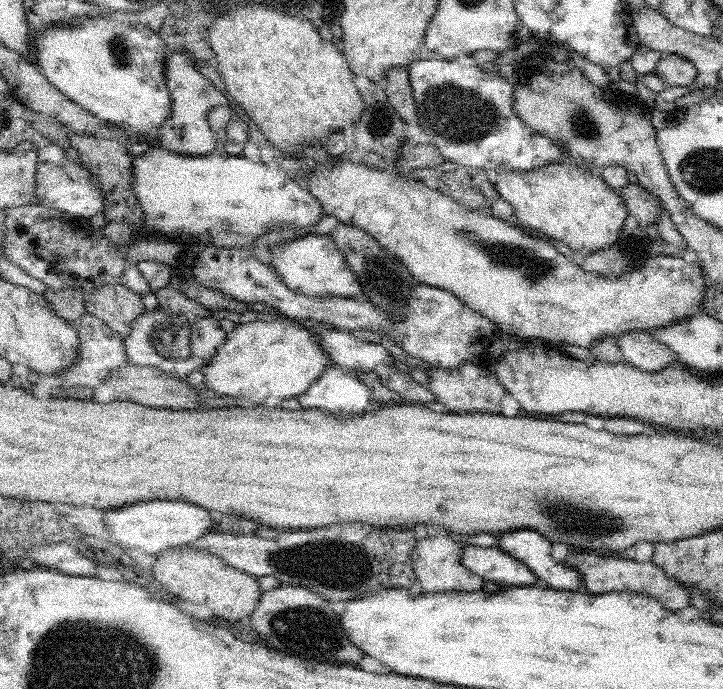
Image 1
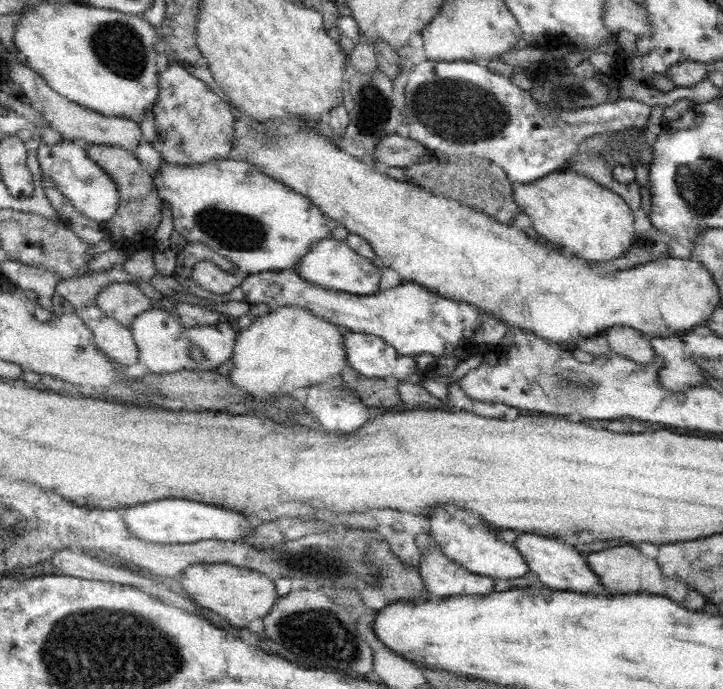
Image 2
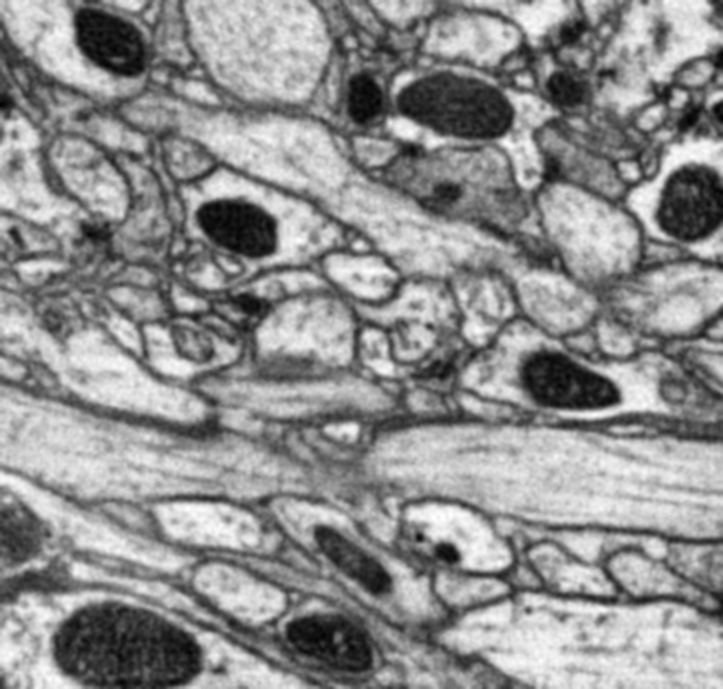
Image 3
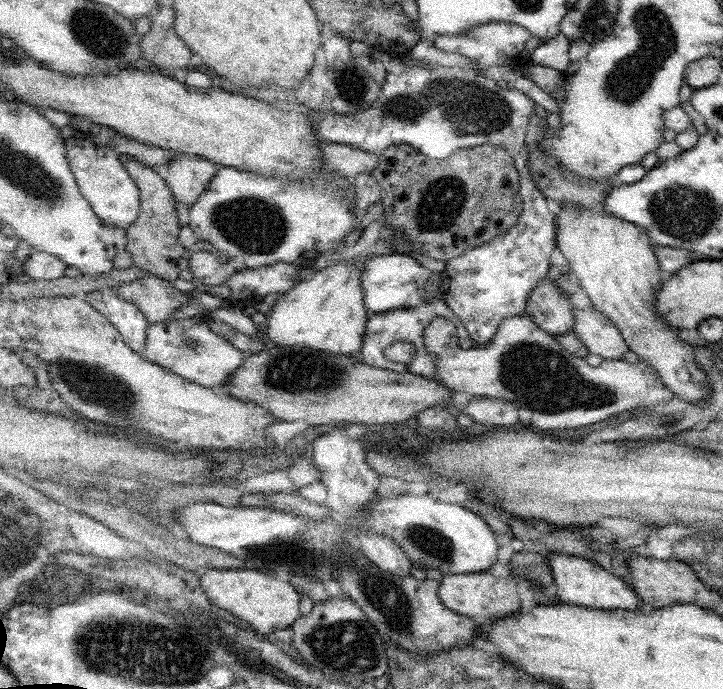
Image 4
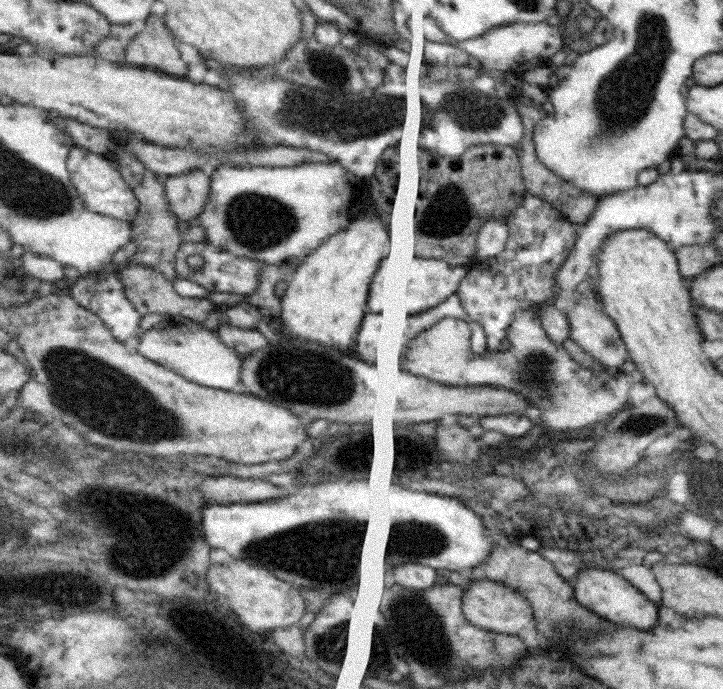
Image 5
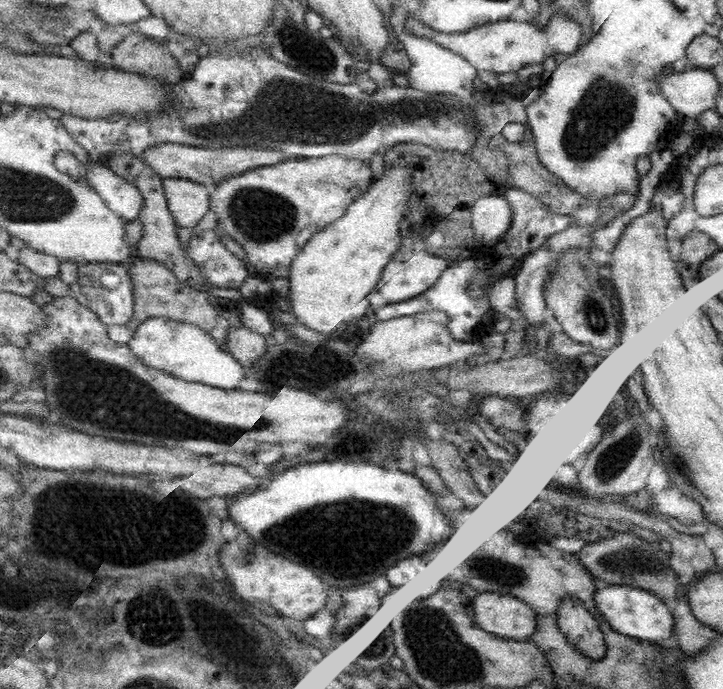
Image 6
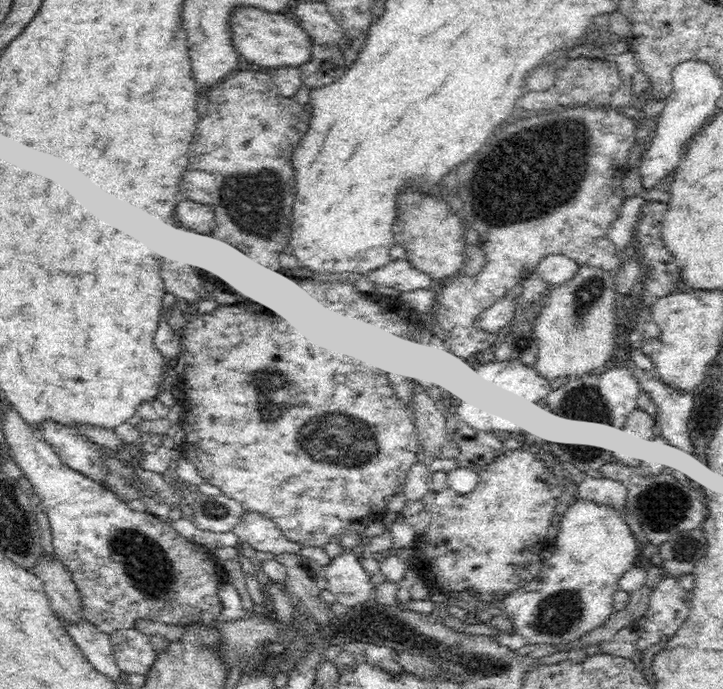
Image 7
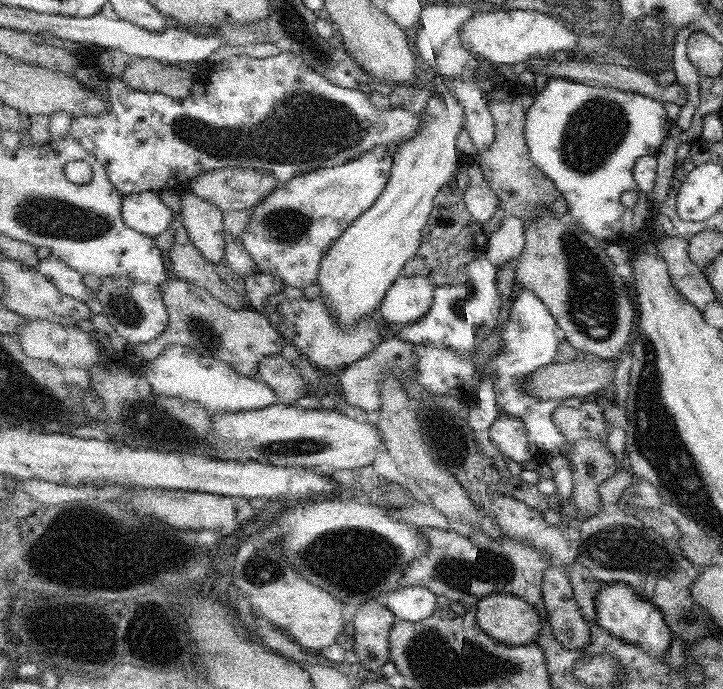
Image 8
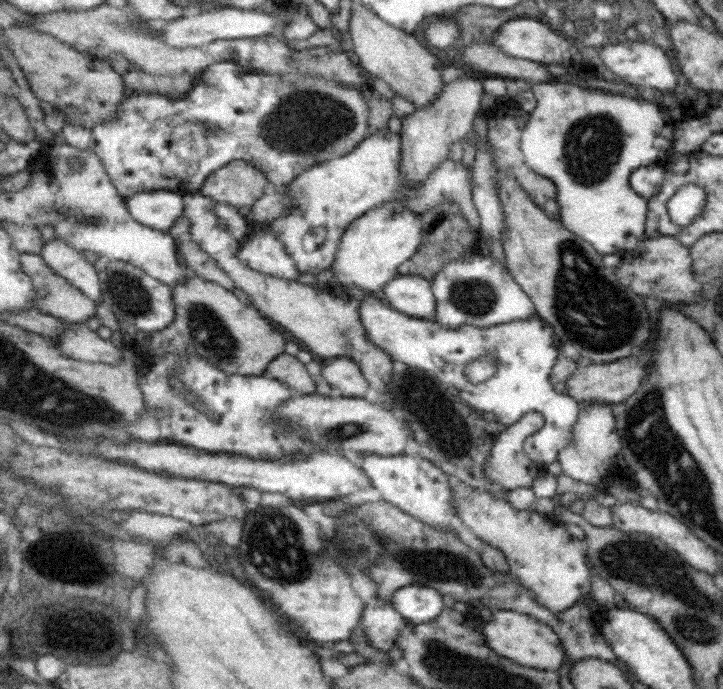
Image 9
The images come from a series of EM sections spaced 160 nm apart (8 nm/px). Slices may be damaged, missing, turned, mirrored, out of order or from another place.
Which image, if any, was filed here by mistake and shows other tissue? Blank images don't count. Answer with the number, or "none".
7

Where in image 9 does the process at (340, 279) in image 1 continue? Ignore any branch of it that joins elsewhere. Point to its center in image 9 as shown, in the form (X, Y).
(415, 296)

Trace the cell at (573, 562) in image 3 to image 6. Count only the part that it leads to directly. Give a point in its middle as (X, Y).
(635, 613)

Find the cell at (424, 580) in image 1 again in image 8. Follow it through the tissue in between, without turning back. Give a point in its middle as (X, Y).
(510, 620)

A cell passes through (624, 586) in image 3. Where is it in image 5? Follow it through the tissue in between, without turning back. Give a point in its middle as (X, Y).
(694, 592)

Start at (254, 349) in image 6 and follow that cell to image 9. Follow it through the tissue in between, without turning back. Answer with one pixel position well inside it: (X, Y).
(288, 369)

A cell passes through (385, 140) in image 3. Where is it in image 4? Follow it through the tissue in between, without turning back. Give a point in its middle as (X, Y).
(348, 160)

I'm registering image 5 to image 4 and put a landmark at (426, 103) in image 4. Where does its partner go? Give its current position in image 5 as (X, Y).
(431, 104)

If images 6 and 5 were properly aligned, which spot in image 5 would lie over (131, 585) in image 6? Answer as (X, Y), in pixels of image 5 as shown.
(125, 597)

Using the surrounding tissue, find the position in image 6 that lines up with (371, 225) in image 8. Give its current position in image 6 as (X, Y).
(358, 216)

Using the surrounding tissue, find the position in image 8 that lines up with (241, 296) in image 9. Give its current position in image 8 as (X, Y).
(242, 305)

